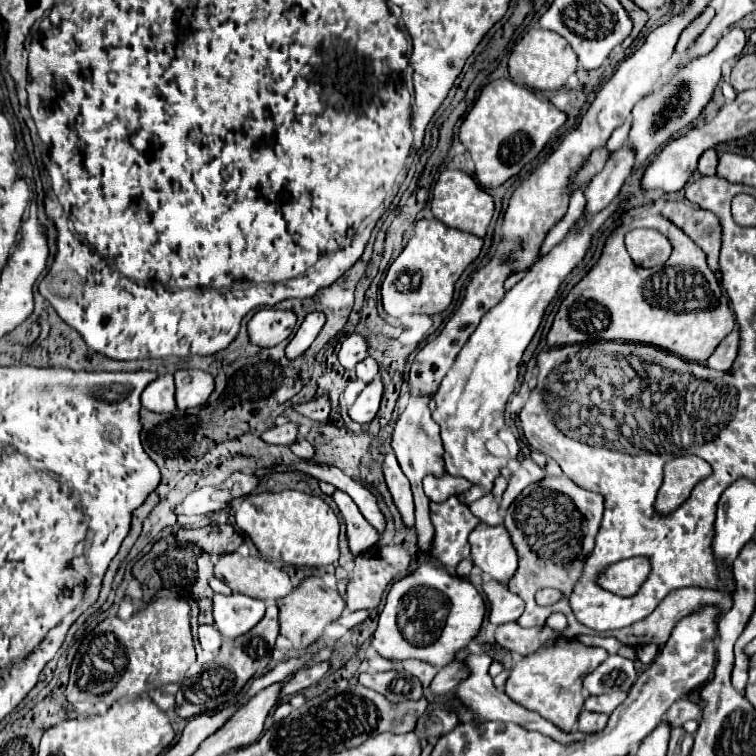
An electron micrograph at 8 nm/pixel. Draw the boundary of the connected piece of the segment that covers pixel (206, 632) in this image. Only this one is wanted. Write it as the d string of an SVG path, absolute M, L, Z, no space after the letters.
M200 625L198 627L198 639L202 649L215 649L216 654L222 644L219 631L210 625Z

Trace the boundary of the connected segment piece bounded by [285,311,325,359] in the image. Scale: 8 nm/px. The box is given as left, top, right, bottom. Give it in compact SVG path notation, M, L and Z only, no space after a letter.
M315 311L311 315L307 315L305 321L301 323L301 327L297 329L297 333L293 335L293 339L287 343L287 349L285 349L287 359L301 357L311 347L315 337L321 333L323 325L325 325L325 315L323 313Z

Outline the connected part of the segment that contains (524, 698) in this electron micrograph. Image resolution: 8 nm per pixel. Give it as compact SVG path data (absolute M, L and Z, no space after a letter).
M561 641L555 647L539 649L527 657L523 657L511 671L505 693L519 705L527 707L529 711L535 711L549 719L555 727L559 727L565 733L571 733L577 717L583 709L585 697L581 693L581 683L587 673L591 673L595 667L599 667L607 659L605 649L587 647L581 641Z

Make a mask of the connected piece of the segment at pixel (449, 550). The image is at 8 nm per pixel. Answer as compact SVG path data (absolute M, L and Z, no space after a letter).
M451 497L447 503L431 503L431 521L435 535L429 555L447 569L455 569L461 559L469 557L467 537L479 525L479 519L457 497Z

